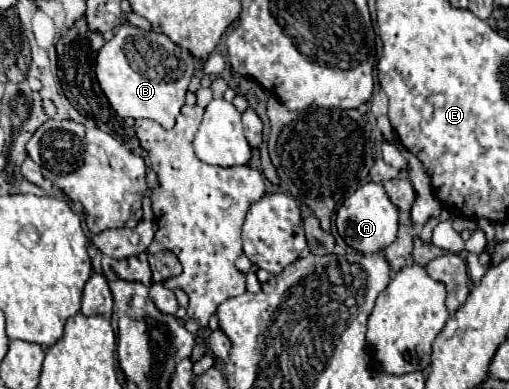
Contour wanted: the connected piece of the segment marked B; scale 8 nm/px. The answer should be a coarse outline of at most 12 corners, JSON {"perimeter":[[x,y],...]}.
{"perimeter":[[123,24],[99,50],[119,116],[165,130],[195,60],[165,34]]}

